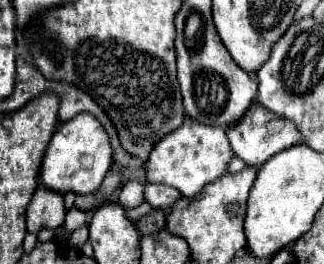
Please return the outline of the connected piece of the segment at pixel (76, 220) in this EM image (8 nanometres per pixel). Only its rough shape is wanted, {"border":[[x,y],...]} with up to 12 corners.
{"border":[[79,208],[67,212],[63,224],[67,232],[81,228],[87,222],[87,212]]}

